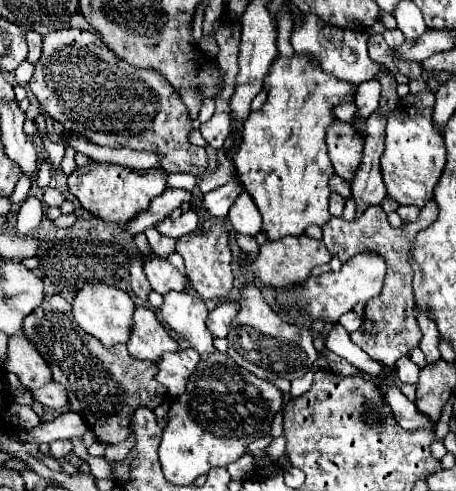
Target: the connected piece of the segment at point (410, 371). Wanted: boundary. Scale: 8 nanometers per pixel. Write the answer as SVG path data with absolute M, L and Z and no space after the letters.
M400 357L400 361L396 363L396 373L398 373L398 379L402 383L410 383L410 385L416 385L418 383L418 365L414 365L410 361L410 357Z

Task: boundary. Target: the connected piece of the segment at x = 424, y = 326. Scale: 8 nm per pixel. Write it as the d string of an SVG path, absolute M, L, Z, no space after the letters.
M418 311L416 315L418 319L418 325L420 325L420 331L422 331L422 341L420 341L420 349L424 351L426 355L426 363L432 365L440 359L440 351L438 351L438 343L440 343L440 333L434 325L432 319L428 319L422 311Z

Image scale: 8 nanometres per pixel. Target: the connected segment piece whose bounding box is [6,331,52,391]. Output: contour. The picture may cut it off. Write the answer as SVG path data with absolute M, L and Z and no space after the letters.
M16 333L8 339L8 361L6 361L6 371L16 373L20 383L28 389L40 389L46 385L46 381L52 379L50 367L46 361L40 357L36 347L24 337L24 333Z

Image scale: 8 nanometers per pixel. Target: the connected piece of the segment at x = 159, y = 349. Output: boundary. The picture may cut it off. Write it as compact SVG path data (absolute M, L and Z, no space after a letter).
M138 305L132 317L132 333L126 347L134 359L158 361L164 353L176 351L178 343L168 335L152 309Z

